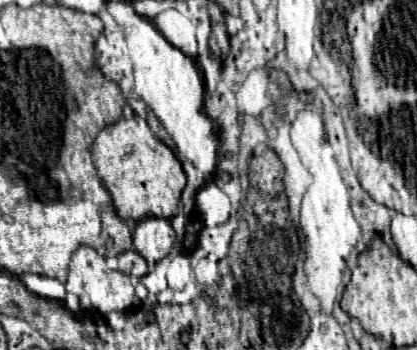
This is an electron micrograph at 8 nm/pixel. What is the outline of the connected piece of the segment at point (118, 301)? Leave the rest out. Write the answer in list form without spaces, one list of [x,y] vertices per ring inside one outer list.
[[[81,246],[73,254],[65,288],[67,288],[67,292],[79,296],[83,310],[93,310],[95,308],[103,315],[111,312],[111,310],[125,310],[135,300],[135,290],[133,290],[133,284],[131,284],[129,276],[119,272],[119,270],[111,270],[107,266],[107,258],[101,256],[97,250],[93,250],[91,246]]]

